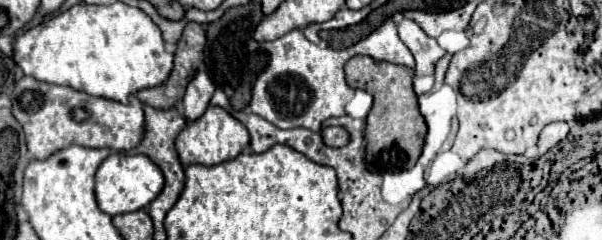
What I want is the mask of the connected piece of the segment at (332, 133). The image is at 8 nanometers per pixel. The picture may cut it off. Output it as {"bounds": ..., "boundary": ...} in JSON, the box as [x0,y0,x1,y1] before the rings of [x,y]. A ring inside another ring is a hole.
{"bounds":[321,127,349,147],"boundary":[[[325,127],[321,129],[321,137],[323,137],[323,143],[327,143],[329,147],[341,147],[349,141],[349,135],[343,127]]]}

